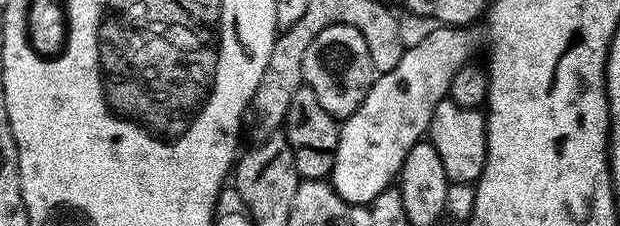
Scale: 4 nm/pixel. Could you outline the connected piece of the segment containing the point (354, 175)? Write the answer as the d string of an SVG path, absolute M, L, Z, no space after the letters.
M432 27L428 34L417 45L409 44L405 48L402 59L398 59L398 67L379 74L373 80L366 99L355 109L349 117L343 118L340 125L340 142L334 155L334 167L330 180L334 191L345 203L350 205L371 206L372 200L382 195L384 189L389 188L400 176L400 163L411 147L414 137L408 132L412 129L412 117L431 114L434 108L432 89L443 90L446 85L446 75L459 71L463 65L469 64L472 52L480 45L480 33L476 27Z

